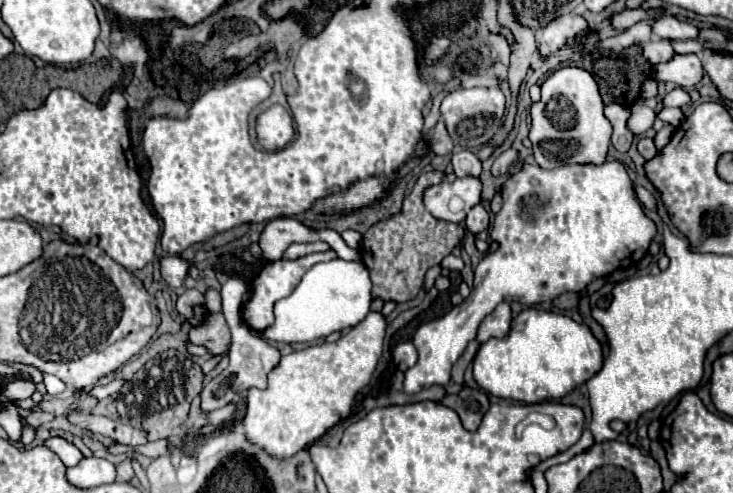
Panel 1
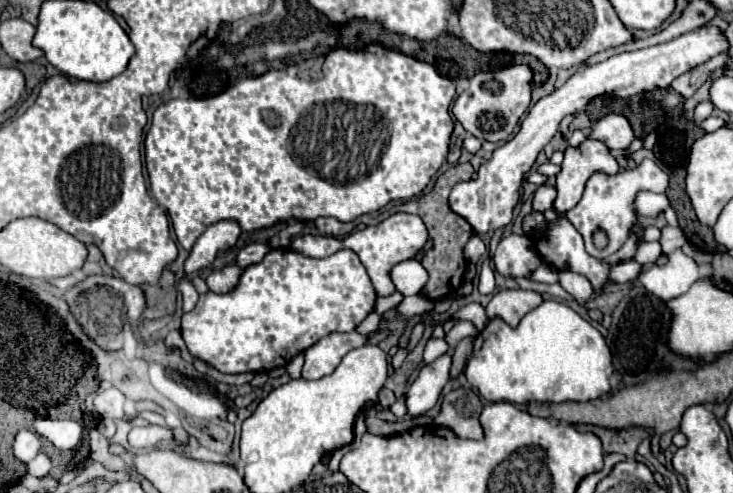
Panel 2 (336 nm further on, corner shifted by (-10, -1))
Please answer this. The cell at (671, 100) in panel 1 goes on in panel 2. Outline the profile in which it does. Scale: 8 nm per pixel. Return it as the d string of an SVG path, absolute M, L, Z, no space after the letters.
M700 101L700 103L696 105L696 109L694 109L694 123L700 125L704 119L708 119L708 117L712 115L712 111L714 111L712 101Z

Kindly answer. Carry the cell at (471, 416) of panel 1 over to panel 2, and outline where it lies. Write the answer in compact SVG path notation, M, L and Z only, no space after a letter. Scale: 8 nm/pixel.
M468 387L452 389L450 393L444 395L444 401L438 417L434 419L434 425L452 429L456 437L482 439L484 431L478 421L480 411L482 411L482 401L472 389Z

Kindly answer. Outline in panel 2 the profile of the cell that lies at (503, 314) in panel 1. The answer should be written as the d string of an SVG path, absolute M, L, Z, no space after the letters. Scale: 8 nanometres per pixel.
M504 289L498 291L490 305L486 307L486 313L490 319L494 319L496 315L502 317L510 327L518 327L520 319L536 309L542 303L542 295L538 291L526 291L526 289Z

